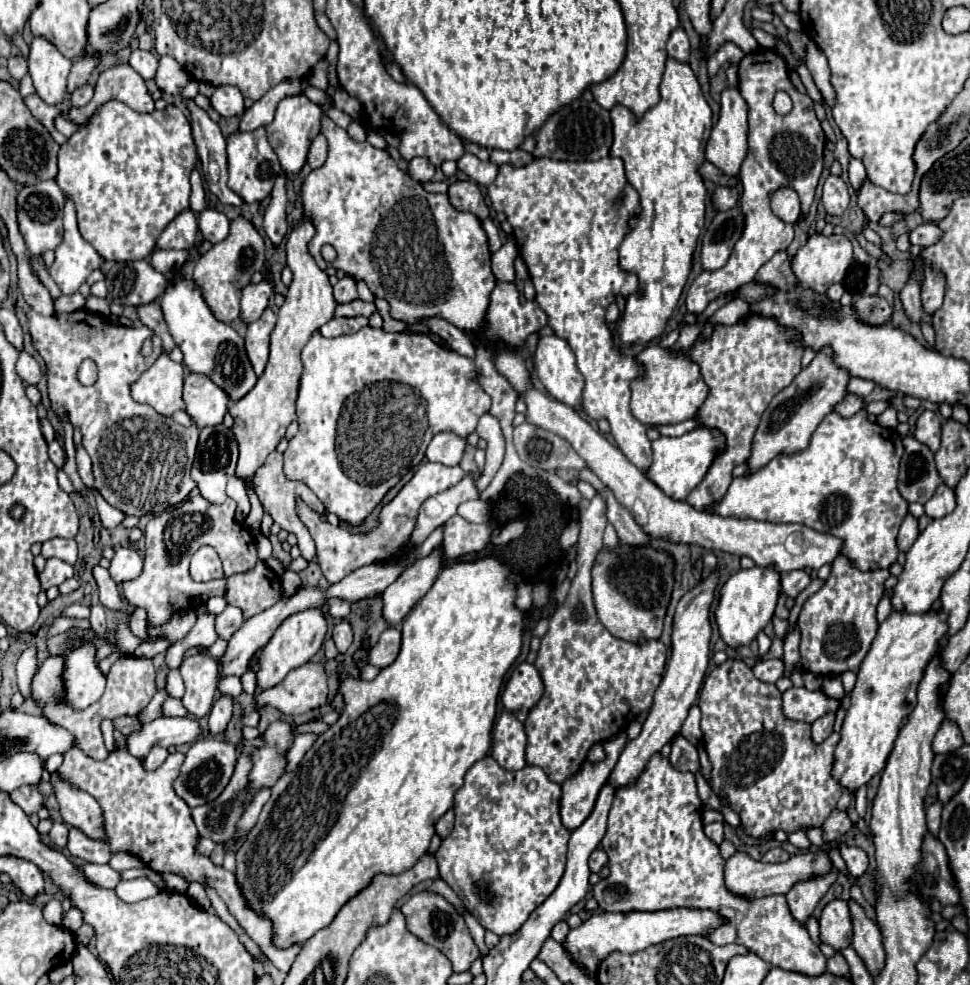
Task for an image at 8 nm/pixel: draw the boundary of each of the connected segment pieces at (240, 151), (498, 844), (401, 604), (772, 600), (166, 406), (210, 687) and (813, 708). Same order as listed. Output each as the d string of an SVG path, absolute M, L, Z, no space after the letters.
M258 128L254 132L236 132L236 134L228 136L226 142L228 142L228 172L230 172L228 186L246 204L262 202L266 196L270 196L272 186L274 186L274 178L280 174L280 162L278 162L276 152L268 144L266 130Z
M490 756L478 760L468 772L466 772L466 778L464 778L464 784L456 790L454 794L454 830L448 838L442 840L438 852L436 852L436 862L438 862L438 868L440 868L440 878L460 896L460 900L464 902L466 910L480 922L482 928L486 930L492 930L494 934L498 936L504 936L504 934L514 934L526 920L528 916L532 914L532 910L536 906L540 906L552 892L554 888L558 886L560 878L562 878L562 870L564 870L564 862L566 862L566 842L570 838L570 832L562 826L562 820L560 820L560 796L562 796L562 790L560 790L560 784L556 782L550 782L544 774L544 770L538 770L538 766L526 766L518 772L508 772L504 770L502 766L498 766L498 762Z
M434 550L428 558L418 558L384 590L382 614L386 624L400 624L414 604L432 588L440 572L440 558L440 550Z
M754 566L750 570L740 570L738 574L730 576L720 590L718 606L714 610L714 620L718 624L718 632L724 644L730 648L748 646L772 620L778 594L780 594L780 574L772 566L768 568Z
M162 352L158 360L140 374L130 392L136 402L152 406L162 416L170 416L184 408L182 382L184 366L172 362L170 356Z
M188 656L184 658L180 666L186 694L182 696L182 704L188 710L188 714L196 718L204 718L214 702L214 696L218 694L218 662L204 656Z
M790 688L782 694L782 712L790 720L802 720L802 722L814 722L826 712L836 712L840 708L840 702L834 698L828 698L824 692L810 692L806 688Z

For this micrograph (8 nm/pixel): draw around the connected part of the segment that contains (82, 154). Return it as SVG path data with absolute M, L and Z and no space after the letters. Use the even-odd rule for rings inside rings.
M110 100L92 114L84 128L76 130L68 142L60 146L56 184L62 188L64 196L74 202L82 238L90 242L104 260L148 260L162 230L188 208L188 176L196 166L196 158L192 128L180 108L168 106L164 110L140 114L124 102Z

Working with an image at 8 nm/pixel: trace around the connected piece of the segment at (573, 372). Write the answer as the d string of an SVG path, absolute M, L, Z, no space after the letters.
M554 334L542 336L536 346L534 366L540 382L554 400L574 408L576 412L582 410L580 402L584 378L576 368L574 352L570 350L566 340Z

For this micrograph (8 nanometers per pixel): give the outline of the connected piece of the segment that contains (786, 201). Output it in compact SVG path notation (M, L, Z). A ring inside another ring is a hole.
M790 188L774 190L774 194L770 194L770 208L780 220L794 224L798 220L798 216L800 216L798 194L794 190L790 190Z

